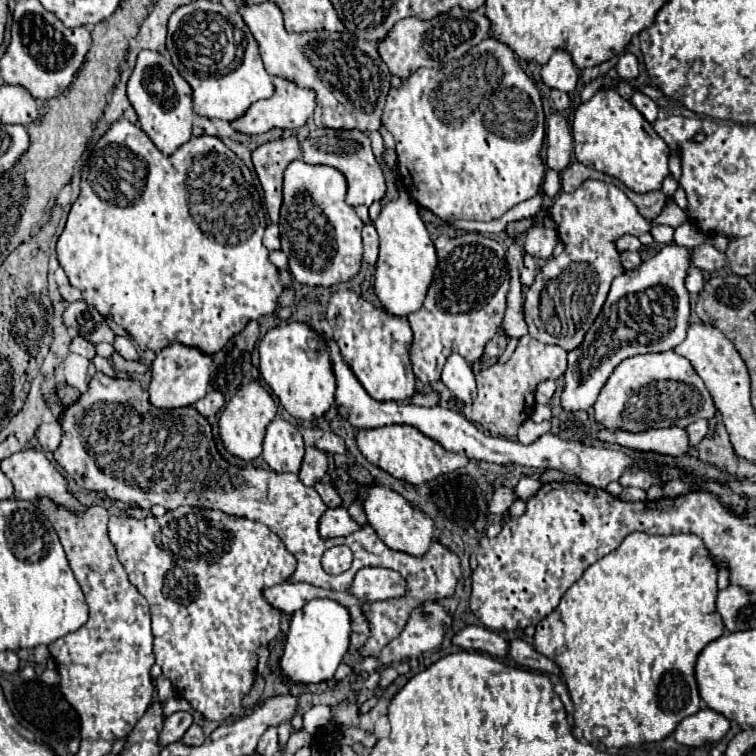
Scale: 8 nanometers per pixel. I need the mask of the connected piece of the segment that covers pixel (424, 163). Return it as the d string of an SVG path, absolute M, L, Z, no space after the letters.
M493 36L473 46L463 58L443 68L421 68L399 90L391 88L383 126L395 138L399 176L407 194L425 210L445 220L495 220L541 190L545 166L539 158L545 138L541 96L521 70L511 48Z

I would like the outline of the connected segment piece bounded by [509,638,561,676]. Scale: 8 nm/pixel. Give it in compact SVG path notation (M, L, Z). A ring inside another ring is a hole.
M513 638L509 640L509 658L523 666L523 668L529 668L529 670L539 670L539 672L545 672L545 674L555 674L559 676L559 668L553 660L545 658L543 654L539 654L531 644L527 644L525 640L519 640L519 638Z

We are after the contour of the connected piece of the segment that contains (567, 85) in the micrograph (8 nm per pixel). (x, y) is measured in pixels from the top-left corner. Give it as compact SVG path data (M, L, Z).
M555 50L555 54L543 66L541 78L543 78L543 84L547 84L549 88L555 88L561 92L573 92L577 86L579 72L565 50Z

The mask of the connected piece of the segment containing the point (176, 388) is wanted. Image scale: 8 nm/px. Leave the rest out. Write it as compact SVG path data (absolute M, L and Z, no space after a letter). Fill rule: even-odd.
M173 342L165 346L151 366L151 384L149 384L149 400L157 408L179 408L179 406L193 406L197 400L205 396L209 386L213 356L201 354L201 350L193 346L181 346L181 342Z

